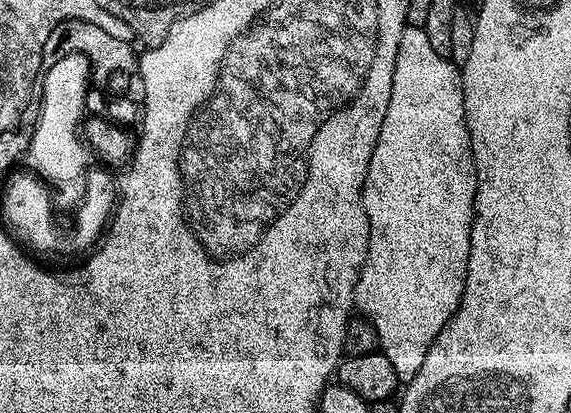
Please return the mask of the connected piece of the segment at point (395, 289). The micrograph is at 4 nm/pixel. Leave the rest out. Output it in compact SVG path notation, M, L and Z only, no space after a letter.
M406 28L399 39L399 55L395 55L395 79L391 79L391 103L387 103L387 119L383 119L383 127L379 131L379 139L375 143L375 151L371 151L371 163L367 167L367 179L363 183L361 202L363 211L367 211L369 224L369 246L357 286L353 292L353 304L356 312L368 317L379 335L380 352L391 359L391 367L395 367L398 382L407 383L423 367L423 359L435 343L439 331L453 318L461 302L465 276L467 275L467 259L471 251L471 227L473 226L473 204L477 190L477 172L473 162L473 152L469 146L469 132L465 122L463 107L463 86L458 66L449 57L439 55L431 48L424 29Z

